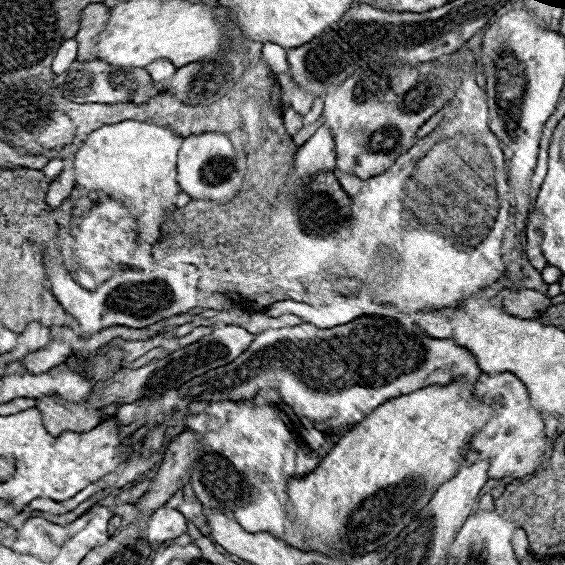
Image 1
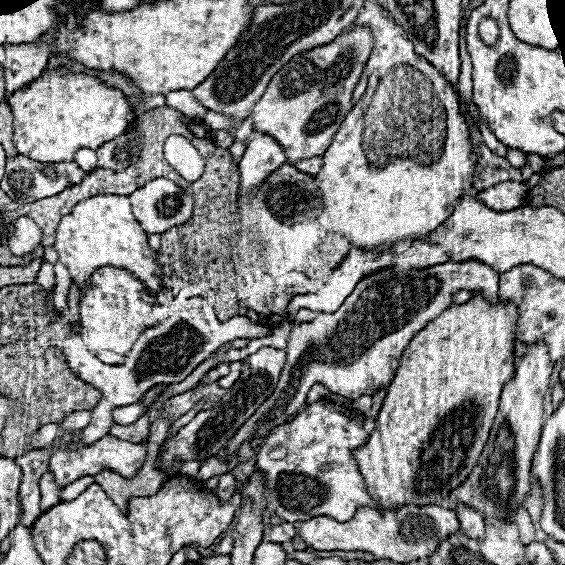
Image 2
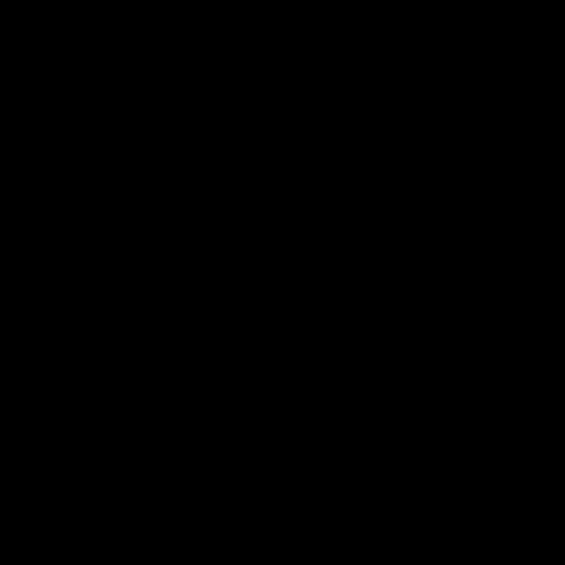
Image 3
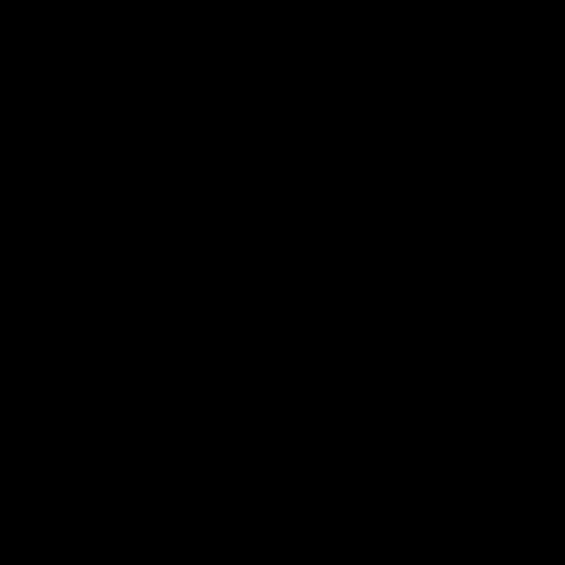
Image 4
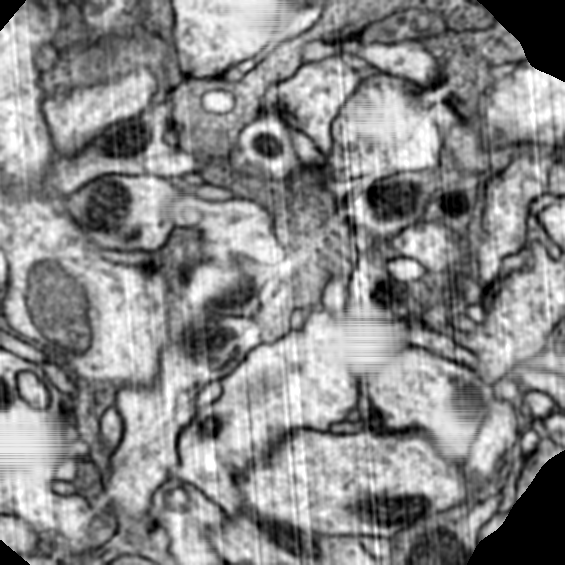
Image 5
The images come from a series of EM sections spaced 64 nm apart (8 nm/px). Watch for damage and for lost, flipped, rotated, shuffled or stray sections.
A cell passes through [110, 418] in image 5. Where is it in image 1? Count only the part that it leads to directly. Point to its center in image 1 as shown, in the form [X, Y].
[528, 304]

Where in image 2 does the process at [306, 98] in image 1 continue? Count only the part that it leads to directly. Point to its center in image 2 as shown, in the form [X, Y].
[215, 122]

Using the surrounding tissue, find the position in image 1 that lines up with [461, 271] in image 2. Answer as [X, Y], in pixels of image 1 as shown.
[452, 355]

